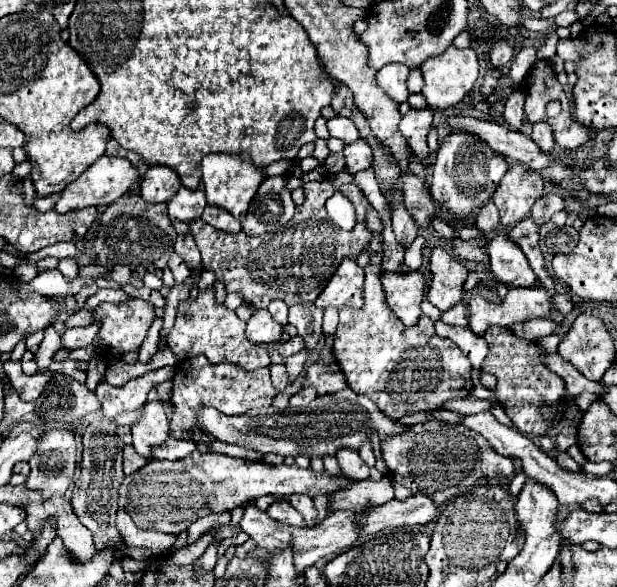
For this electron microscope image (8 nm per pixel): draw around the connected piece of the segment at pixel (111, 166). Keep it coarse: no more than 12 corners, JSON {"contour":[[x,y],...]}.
{"contour":[[102,155],[56,201],[56,213],[110,205],[136,167]]}

